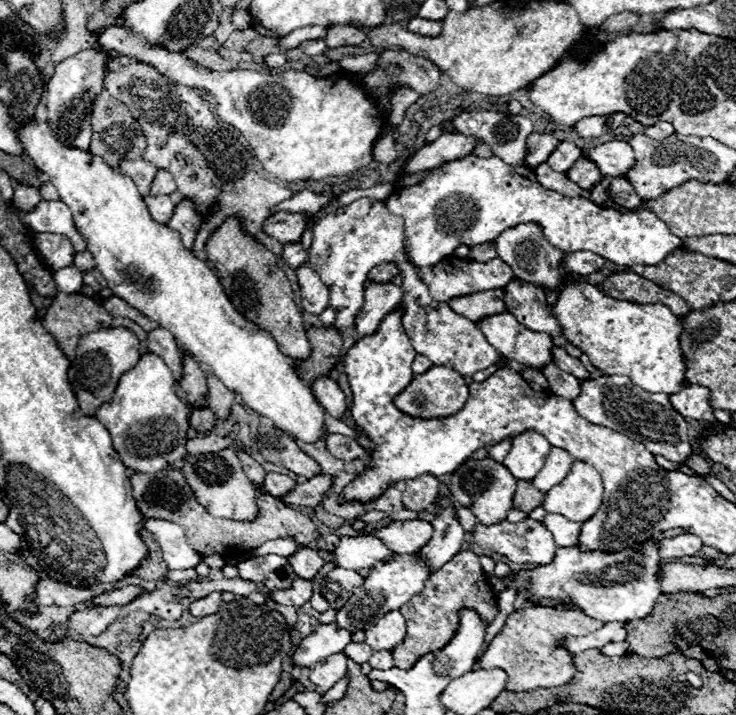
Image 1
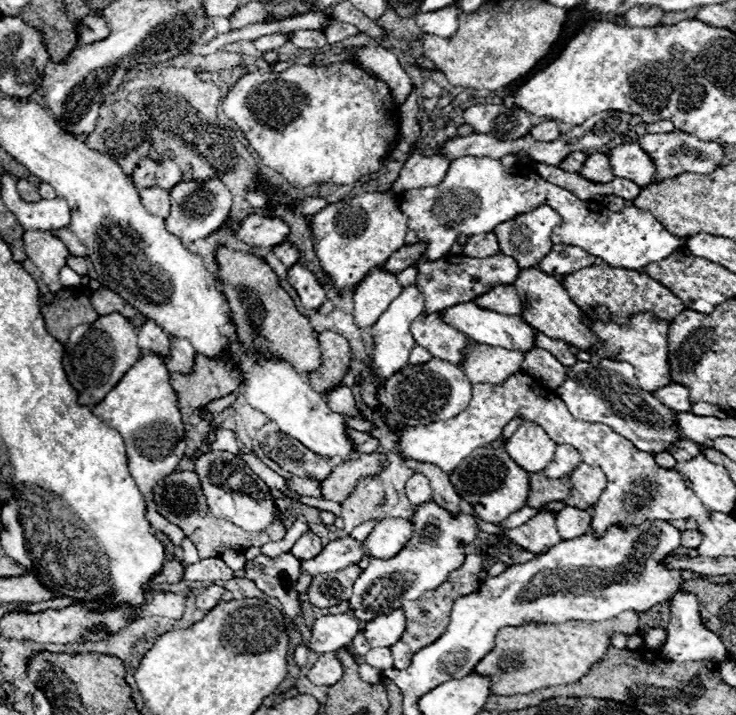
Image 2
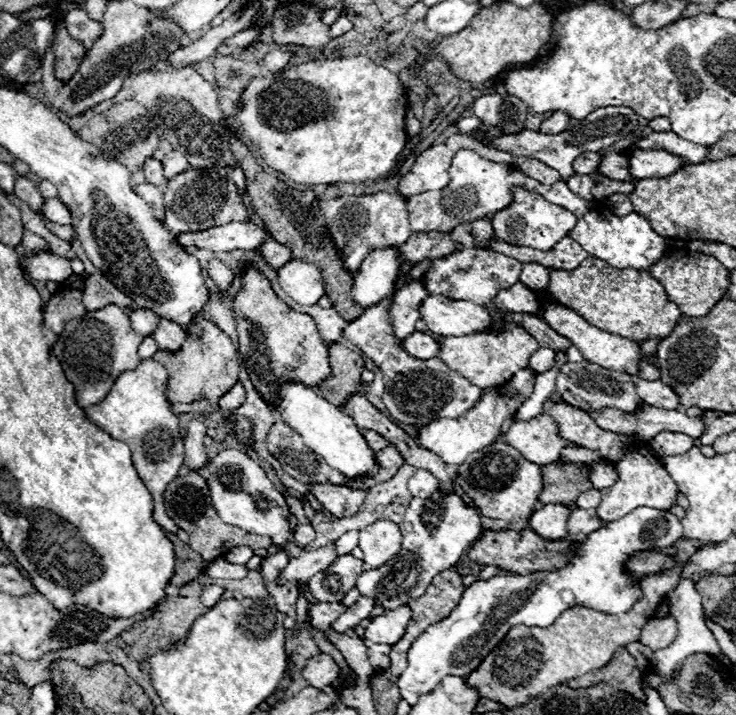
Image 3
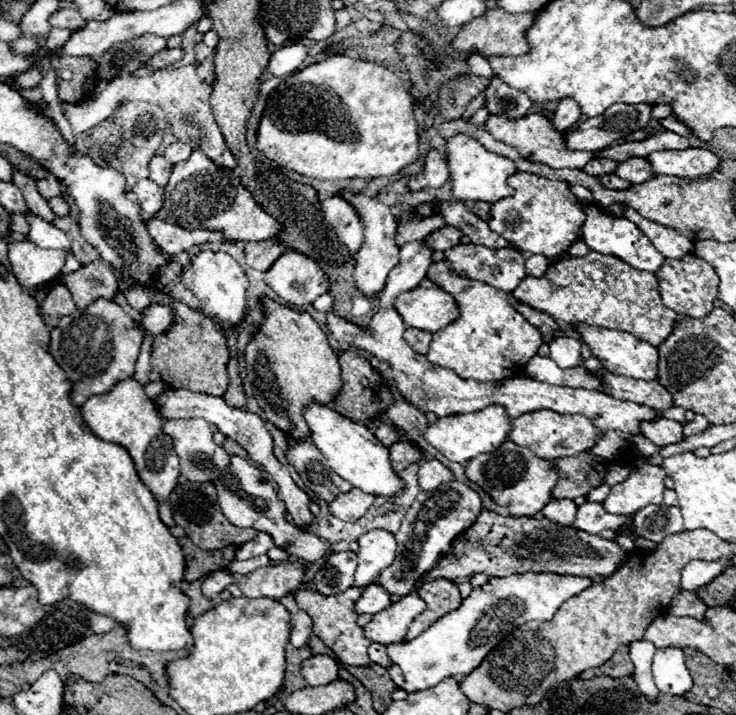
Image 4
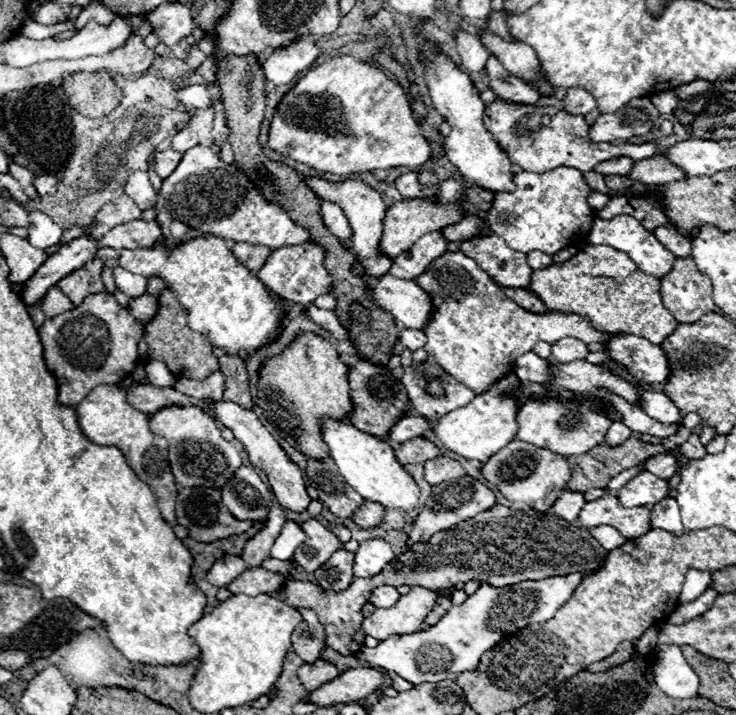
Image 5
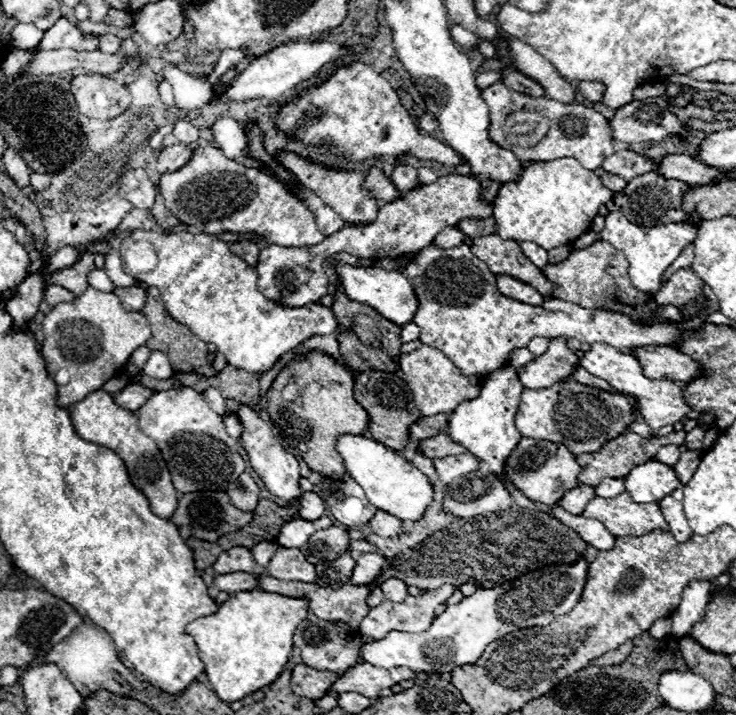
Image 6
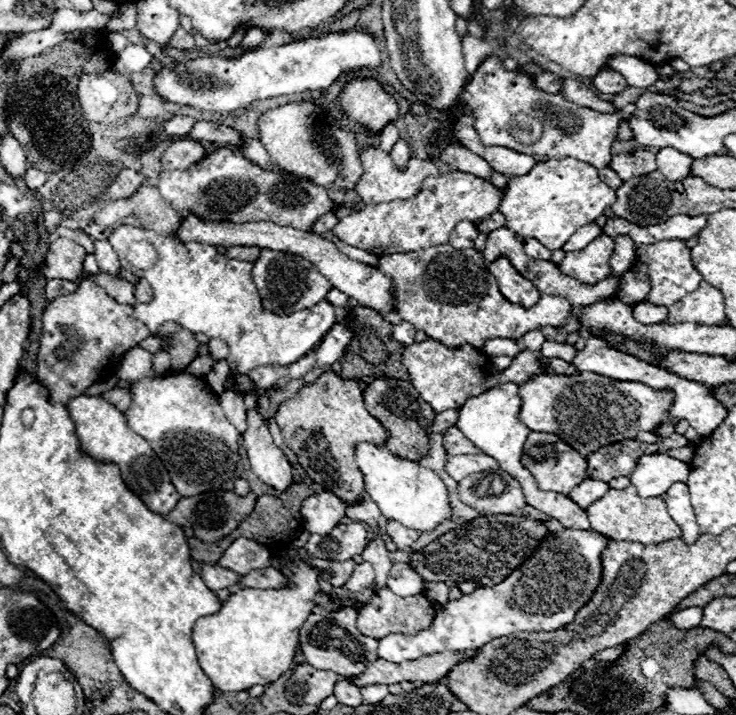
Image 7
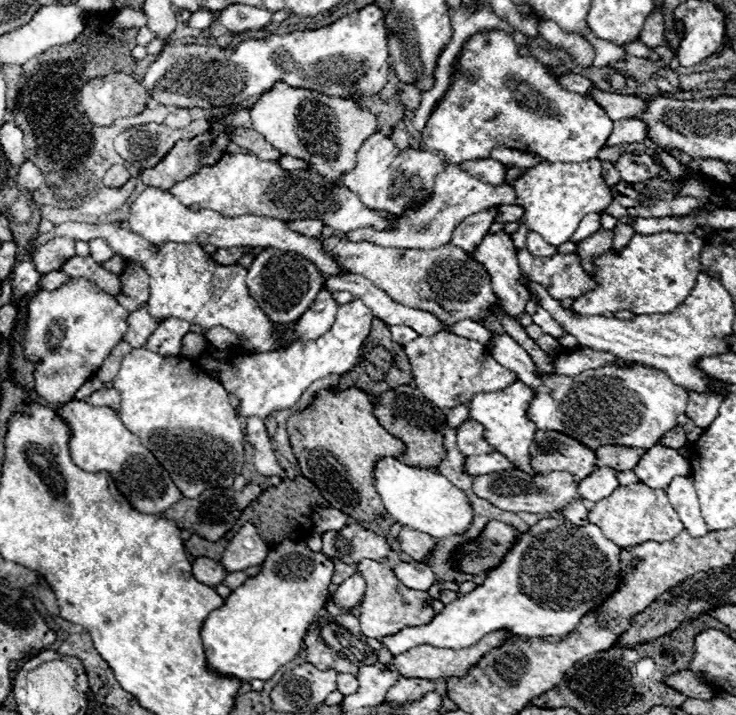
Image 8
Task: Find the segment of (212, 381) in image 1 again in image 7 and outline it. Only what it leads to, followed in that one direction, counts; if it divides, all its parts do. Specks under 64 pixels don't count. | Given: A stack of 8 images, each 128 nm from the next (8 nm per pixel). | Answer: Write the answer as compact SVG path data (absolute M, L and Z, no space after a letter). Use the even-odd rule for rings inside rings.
M138 282L134 288L136 288L134 296L138 302L150 302L152 300L152 288L148 282ZM164 324L158 334L174 334L174 344L172 348L168 350L170 358L172 358L172 368L176 370L184 370L198 354L196 354L196 348L198 348L198 342L194 340L194 334L188 332L188 330L182 330L180 326L176 324Z

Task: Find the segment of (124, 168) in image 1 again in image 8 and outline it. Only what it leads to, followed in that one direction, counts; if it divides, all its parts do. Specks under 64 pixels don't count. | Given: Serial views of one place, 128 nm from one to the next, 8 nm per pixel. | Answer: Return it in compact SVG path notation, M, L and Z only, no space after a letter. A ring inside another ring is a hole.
M244 108L244 110L238 110L238 112L234 112L234 114L228 114L228 116L224 116L224 118L208 118L208 120L210 120L210 124L212 124L210 132L204 132L204 134L200 134L200 136L194 136L192 140L180 140L180 142L176 142L158 166L154 166L152 170L144 170L144 172L140 174L140 180L142 180L146 186L156 186L156 188L168 190L168 188L172 188L172 184L184 180L186 176L196 174L202 166L214 166L214 164L218 164L218 160L226 154L226 148L232 144L232 138L230 138L228 132L226 132L228 128L230 128L230 130L248 130L248 128L252 128L252 124L250 124L250 114L248 114L246 108Z

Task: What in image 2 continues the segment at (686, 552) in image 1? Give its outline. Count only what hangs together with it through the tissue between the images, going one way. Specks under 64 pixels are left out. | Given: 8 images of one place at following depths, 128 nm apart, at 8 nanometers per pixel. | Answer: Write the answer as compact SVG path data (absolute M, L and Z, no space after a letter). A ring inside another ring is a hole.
M684 530L681 533L681 542L684 548L698 548L702 542L702 534L698 530Z

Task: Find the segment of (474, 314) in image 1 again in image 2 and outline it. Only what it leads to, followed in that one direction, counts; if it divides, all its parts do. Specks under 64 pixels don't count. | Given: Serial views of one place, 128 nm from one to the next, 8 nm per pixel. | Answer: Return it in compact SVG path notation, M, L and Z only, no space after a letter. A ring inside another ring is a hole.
M504 286L504 288L492 288L492 292L480 296L478 300L474 300L480 308L486 310L494 310L500 314L510 314L510 316L522 316L522 300L518 296L518 292L514 290L514 286Z

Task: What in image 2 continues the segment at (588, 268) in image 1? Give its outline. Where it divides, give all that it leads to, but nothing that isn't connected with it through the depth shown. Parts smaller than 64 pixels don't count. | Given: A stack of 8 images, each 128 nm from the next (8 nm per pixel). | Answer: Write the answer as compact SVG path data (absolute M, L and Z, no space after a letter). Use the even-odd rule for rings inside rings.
M554 244L552 252L544 256L538 264L538 268L546 274L558 276L558 274L572 274L576 270L582 270L590 264L594 264L598 258L584 252L582 248L572 248L568 244Z

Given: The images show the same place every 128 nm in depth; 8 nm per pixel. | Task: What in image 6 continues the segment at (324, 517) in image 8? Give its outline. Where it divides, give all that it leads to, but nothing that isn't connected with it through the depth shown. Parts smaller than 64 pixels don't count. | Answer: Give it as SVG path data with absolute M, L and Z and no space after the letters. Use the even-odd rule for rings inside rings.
M304 492L300 498L300 516L304 520L318 520L324 514L326 514L326 502L314 492Z

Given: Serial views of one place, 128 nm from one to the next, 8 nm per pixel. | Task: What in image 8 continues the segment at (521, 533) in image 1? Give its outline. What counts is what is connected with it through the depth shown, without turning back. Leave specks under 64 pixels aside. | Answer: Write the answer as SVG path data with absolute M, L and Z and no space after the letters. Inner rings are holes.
M596 468L592 472L592 476L586 476L582 482L580 482L580 496L584 502L598 502L606 496L610 496L616 488L618 488L618 478L616 478L616 472L612 472L610 468Z

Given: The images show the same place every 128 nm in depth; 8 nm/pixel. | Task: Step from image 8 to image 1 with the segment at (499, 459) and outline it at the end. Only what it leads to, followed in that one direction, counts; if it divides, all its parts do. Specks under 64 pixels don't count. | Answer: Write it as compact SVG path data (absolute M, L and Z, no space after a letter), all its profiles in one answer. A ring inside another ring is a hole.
M416 476L406 482L402 502L408 510L420 512L426 510L430 504L438 498L438 486L440 482L434 476Z

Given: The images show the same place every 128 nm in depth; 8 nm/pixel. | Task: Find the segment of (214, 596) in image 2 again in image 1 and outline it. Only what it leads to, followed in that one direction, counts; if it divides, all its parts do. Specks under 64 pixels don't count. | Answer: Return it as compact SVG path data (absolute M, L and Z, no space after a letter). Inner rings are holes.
M212 592L212 594L208 594L208 596L204 596L204 598L196 600L196 602L192 602L188 610L190 610L192 616L204 618L204 616L210 616L210 614L218 612L220 604L222 604L222 594L220 592Z

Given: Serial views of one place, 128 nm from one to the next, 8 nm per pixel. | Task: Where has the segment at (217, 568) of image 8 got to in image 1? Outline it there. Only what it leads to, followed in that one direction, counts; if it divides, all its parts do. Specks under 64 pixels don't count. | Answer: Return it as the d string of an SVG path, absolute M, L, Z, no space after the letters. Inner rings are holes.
M342 536L340 544L332 550L332 562L340 568L352 568L352 570L360 570L360 568L372 568L374 562L388 558L392 552L382 544L380 538L376 536Z

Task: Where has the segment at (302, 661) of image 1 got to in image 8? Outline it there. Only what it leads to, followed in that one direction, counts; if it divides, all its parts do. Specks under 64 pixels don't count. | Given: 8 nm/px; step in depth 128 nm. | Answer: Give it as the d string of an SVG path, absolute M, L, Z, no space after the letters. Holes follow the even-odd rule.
M402 562L394 570L396 570L396 576L402 580L402 584L414 590L428 590L434 582L434 572L420 562L412 562L412 564Z

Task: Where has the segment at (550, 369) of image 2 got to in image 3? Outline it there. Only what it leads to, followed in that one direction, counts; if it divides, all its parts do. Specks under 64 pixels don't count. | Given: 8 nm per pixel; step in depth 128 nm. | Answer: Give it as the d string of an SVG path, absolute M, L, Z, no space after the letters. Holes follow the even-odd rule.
M540 348L538 352L532 354L528 368L532 368L536 374L540 374L540 372L552 368L552 364L554 364L554 350L550 350L550 348Z

